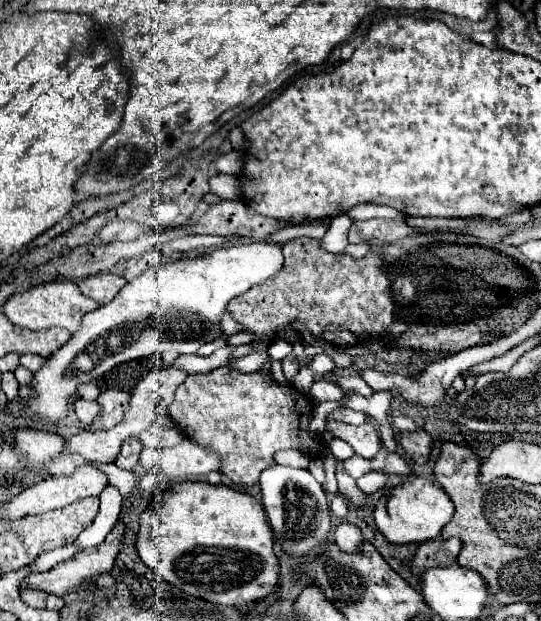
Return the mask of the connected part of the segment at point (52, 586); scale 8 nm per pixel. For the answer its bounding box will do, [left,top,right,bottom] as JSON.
[19,520,125,596]

